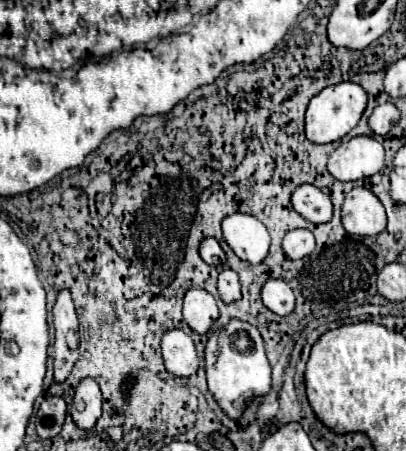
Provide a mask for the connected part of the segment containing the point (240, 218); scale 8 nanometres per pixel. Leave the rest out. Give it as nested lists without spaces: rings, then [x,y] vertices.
[[[234,213],[224,219],[222,231],[224,231],[226,243],[232,247],[232,251],[240,259],[244,259],[252,265],[258,265],[268,255],[270,235],[256,217],[244,215],[244,213]]]

